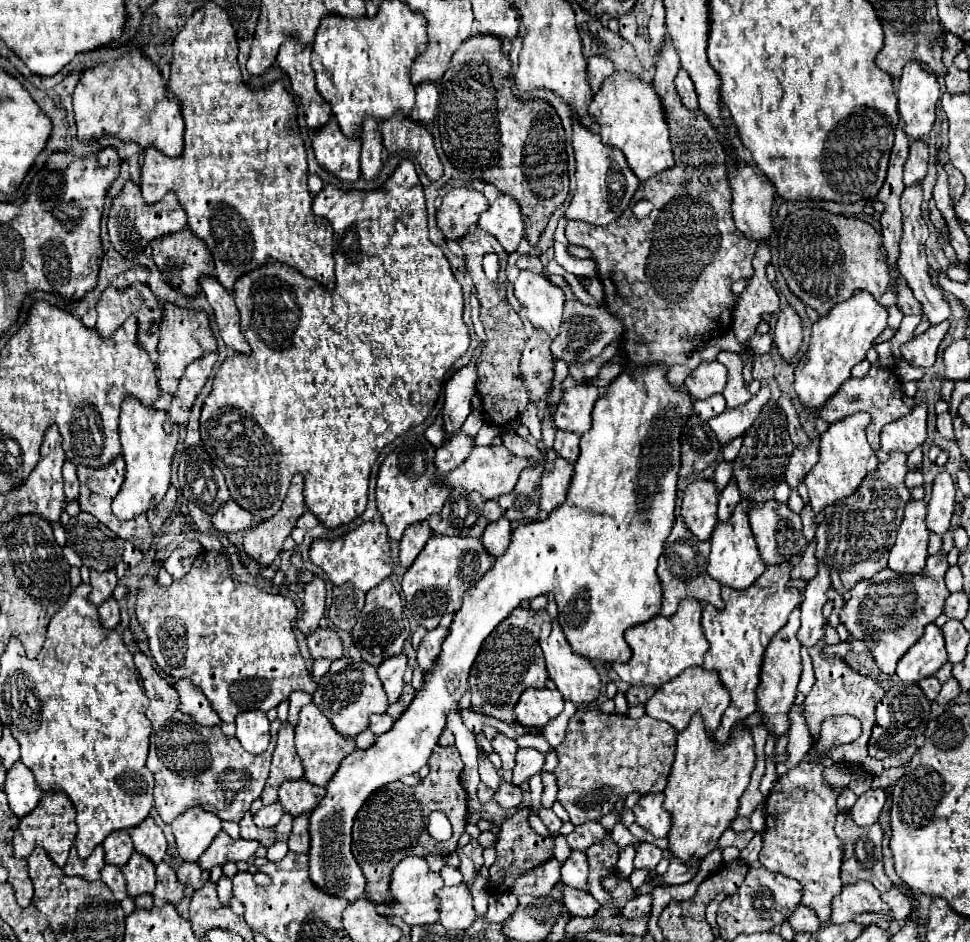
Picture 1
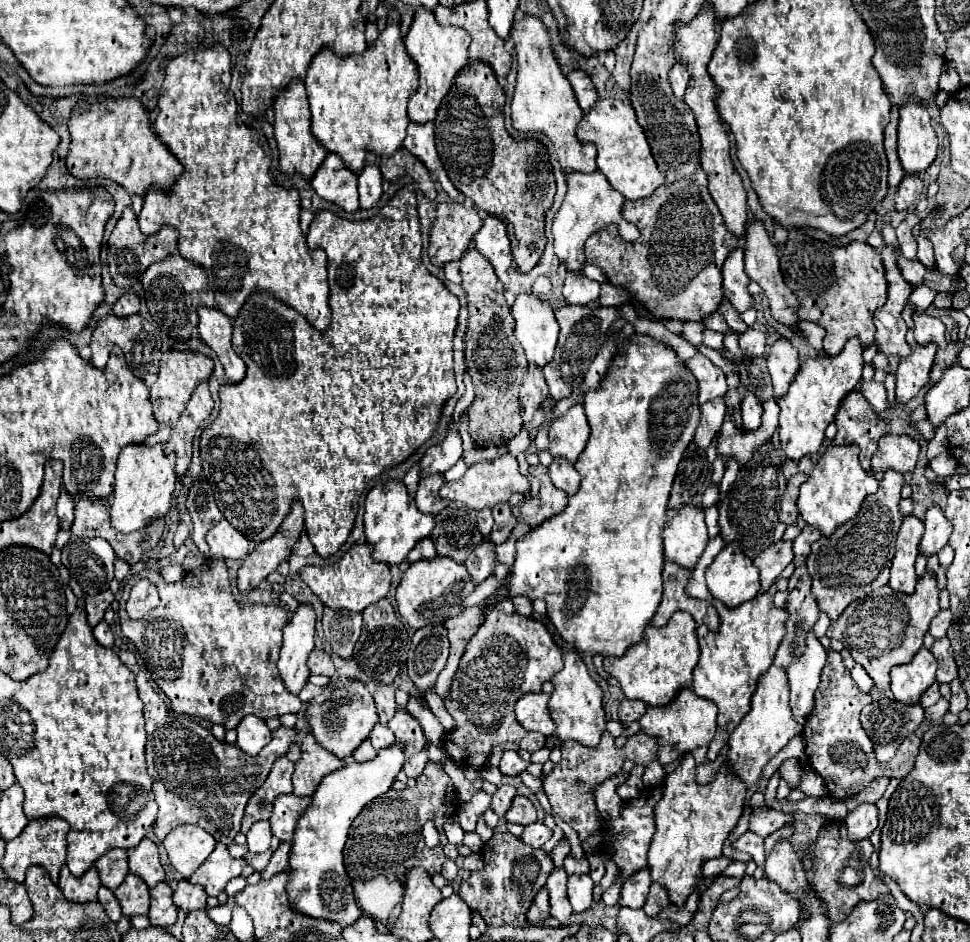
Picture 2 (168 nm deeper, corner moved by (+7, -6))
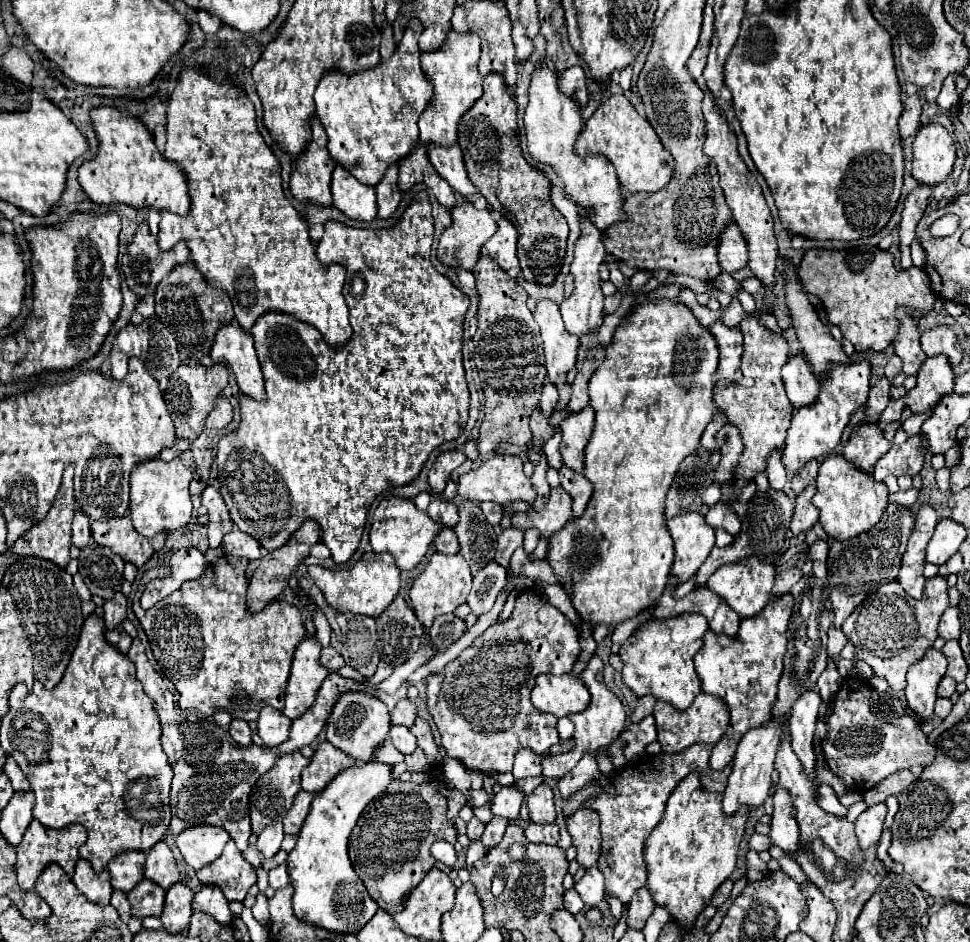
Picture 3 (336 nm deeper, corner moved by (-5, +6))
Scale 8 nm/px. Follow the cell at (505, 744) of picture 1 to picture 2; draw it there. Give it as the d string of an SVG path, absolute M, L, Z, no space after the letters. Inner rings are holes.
M507 750L501 758L499 770L503 776L519 776L521 772L527 770L527 766L529 766L529 762L521 760L521 756L515 750Z

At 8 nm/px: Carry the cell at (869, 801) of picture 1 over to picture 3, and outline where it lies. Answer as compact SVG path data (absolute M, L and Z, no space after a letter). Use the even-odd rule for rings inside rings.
M875 804L869 806L857 820L855 820L855 834L859 838L859 844L863 850L867 850L871 844L877 844L883 832L883 820L887 816L887 804Z

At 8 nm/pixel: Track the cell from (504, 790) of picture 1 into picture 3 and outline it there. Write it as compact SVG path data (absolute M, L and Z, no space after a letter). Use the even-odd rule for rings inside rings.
M541 784L527 796L529 818L535 824L547 824L555 820L555 806L553 806L553 792L549 786Z

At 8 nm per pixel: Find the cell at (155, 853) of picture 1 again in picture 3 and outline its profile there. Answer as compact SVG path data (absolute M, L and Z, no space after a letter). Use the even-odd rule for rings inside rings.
M161 840L147 852L147 862L145 862L145 878L153 880L161 888L169 888L179 880L179 870L173 858L173 852L169 846Z

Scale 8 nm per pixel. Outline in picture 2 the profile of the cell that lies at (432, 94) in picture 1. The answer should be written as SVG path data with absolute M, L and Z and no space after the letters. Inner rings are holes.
M427 122L427 124L409 124L407 128L407 138L403 142L403 148L407 152L411 152L415 158L419 158L425 168L429 172L435 174L435 180L443 186L443 190L457 198L457 190L453 188L451 180L447 178L445 170L441 168L441 160L439 160L439 154L437 154L437 148L435 148L435 134L433 134L433 124Z

